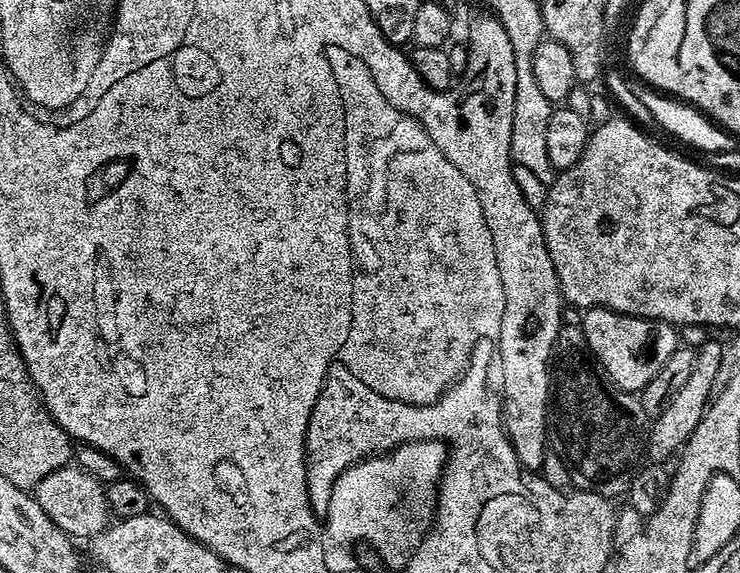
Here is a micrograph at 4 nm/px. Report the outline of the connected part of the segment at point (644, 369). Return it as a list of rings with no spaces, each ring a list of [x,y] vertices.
[[[592,308],[583,316],[582,331],[588,351],[619,388],[633,394],[643,393],[643,388],[650,387],[680,348],[680,336],[676,333],[679,331],[660,320],[623,316],[620,312],[611,312],[609,308]]]

